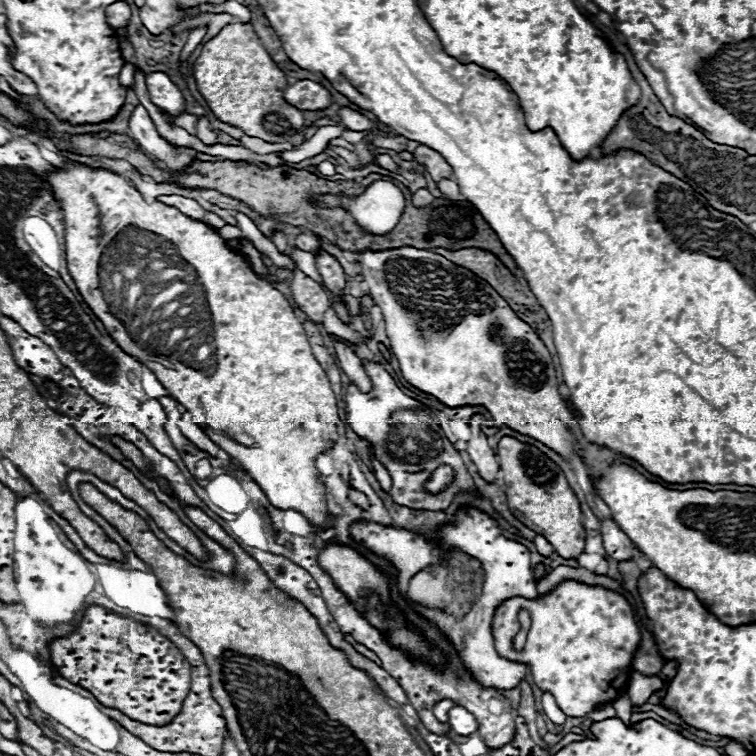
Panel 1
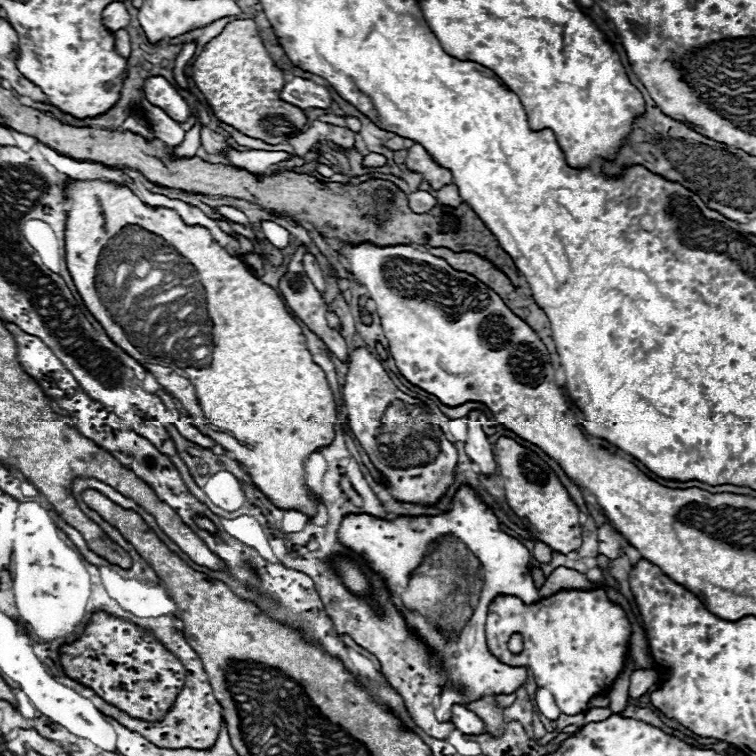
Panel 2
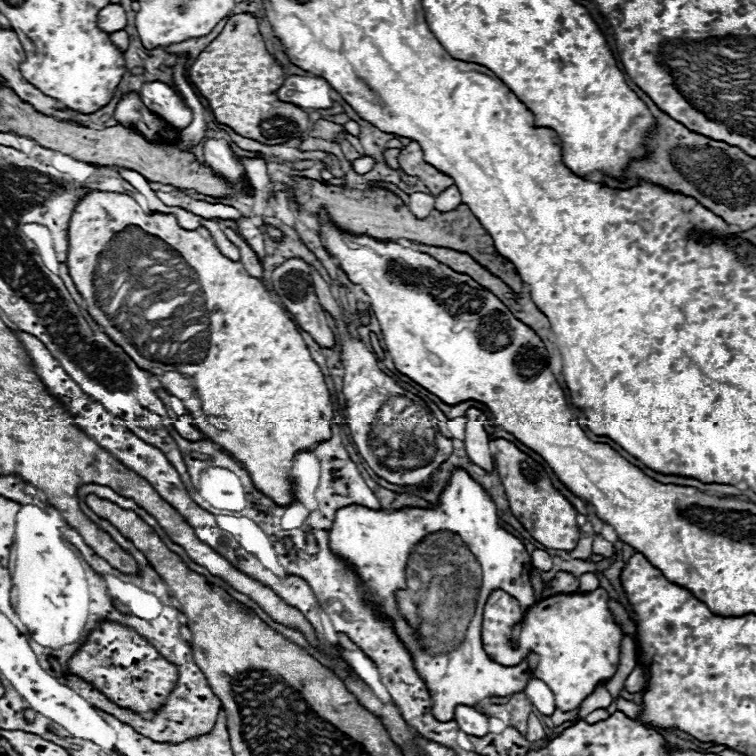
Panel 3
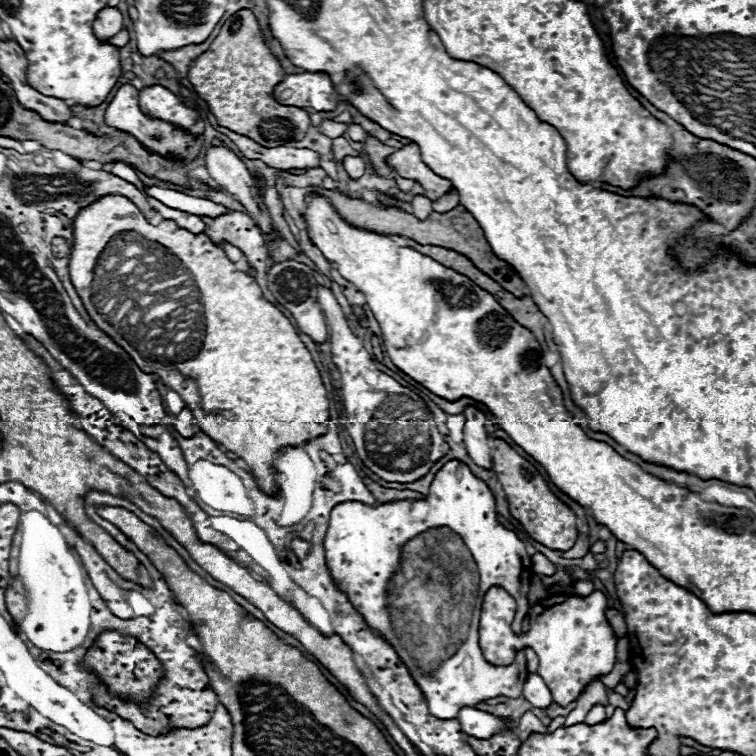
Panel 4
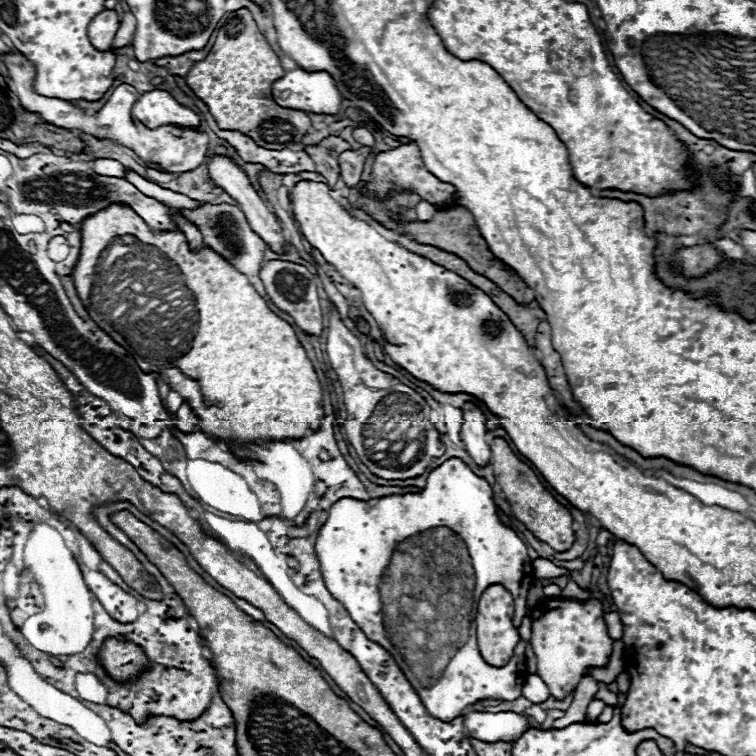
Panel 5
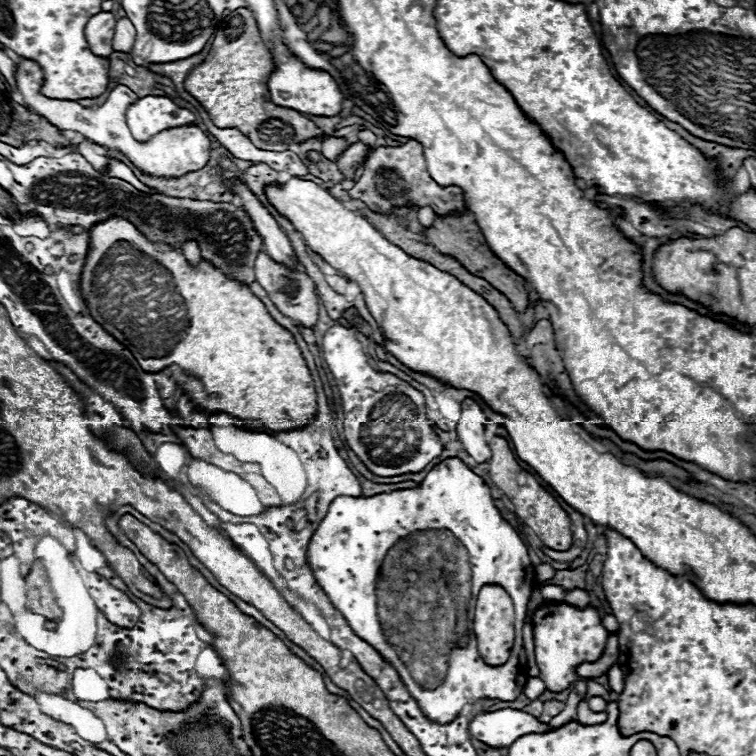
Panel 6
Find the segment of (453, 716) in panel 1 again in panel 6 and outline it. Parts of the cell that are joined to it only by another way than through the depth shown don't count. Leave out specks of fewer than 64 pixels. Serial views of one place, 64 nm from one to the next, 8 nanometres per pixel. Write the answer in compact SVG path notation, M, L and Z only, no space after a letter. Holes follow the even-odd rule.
M496 710L478 714L468 724L472 738L492 746L492 748L508 748L516 738L530 732L548 732L550 726L542 724L534 716L522 710Z

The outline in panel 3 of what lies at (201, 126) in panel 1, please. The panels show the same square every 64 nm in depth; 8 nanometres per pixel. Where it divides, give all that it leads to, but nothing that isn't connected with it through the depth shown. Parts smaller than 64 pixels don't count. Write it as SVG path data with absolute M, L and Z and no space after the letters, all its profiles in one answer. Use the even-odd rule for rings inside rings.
M206 138L204 158L206 158L206 164L216 174L222 174L232 184L240 182L242 176L246 174L242 164L238 162L236 154L230 150L230 146L228 146L228 142L224 138Z

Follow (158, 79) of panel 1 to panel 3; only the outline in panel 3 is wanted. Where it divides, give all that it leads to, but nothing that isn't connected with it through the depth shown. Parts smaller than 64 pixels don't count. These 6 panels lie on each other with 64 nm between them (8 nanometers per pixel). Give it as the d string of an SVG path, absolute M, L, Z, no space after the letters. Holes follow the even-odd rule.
M160 80L144 82L140 98L144 106L148 106L148 110L162 116L176 128L186 128L192 122L192 110L186 106L182 96Z

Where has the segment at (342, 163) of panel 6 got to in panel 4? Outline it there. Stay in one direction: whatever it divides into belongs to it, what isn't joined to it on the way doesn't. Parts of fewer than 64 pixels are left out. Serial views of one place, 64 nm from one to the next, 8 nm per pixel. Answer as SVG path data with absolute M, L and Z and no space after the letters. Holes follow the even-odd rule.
M346 156L344 158L344 168L350 178L360 178L366 172L366 162L360 156Z

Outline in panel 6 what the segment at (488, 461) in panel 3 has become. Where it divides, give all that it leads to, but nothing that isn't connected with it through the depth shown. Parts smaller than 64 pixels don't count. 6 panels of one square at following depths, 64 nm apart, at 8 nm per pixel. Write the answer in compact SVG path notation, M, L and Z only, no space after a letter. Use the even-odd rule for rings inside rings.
M466 398L462 402L462 416L456 426L456 432L458 432L458 440L464 444L464 450L478 464L490 458L490 448L484 440L484 430L486 430L486 418L480 406L472 398Z

